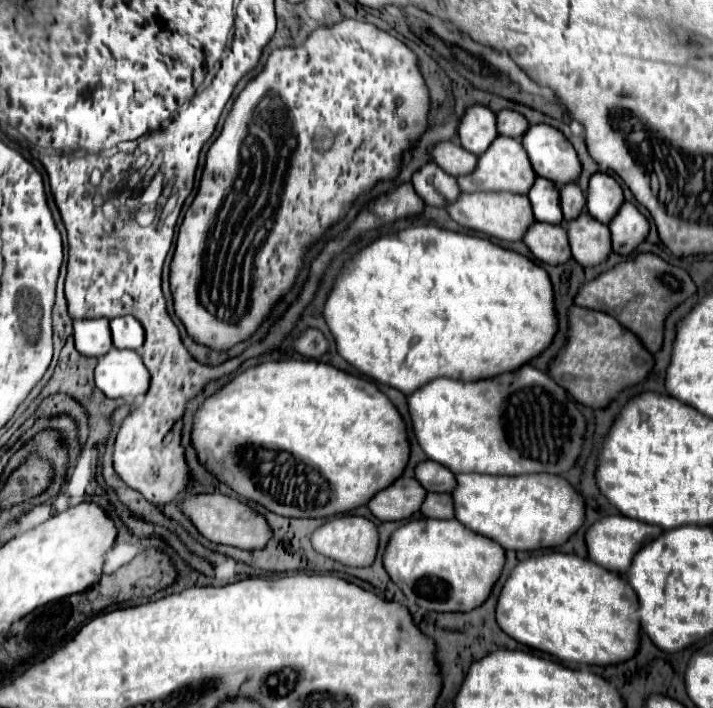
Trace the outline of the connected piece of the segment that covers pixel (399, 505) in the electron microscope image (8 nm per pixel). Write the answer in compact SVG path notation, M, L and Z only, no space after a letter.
M401 477L391 487L379 491L367 505L379 521L405 521L421 511L427 491L417 479Z

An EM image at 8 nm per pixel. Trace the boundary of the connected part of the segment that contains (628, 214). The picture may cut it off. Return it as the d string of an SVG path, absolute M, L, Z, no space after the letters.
M625 203L617 217L609 223L611 239L613 239L613 251L627 257L631 255L649 235L649 221L645 215L639 213L639 209L631 203Z

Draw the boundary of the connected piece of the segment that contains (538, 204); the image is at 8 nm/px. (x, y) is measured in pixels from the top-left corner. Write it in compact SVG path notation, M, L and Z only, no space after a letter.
M537 177L533 189L529 191L529 199L531 199L533 213L535 213L535 219L537 221L563 223L559 187L555 183L551 183L549 179Z

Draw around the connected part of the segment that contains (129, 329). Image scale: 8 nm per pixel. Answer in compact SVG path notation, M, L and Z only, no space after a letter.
M117 317L111 319L111 333L113 333L113 345L117 349L133 349L133 351L141 351L143 343L145 343L145 333L141 323L131 317Z

